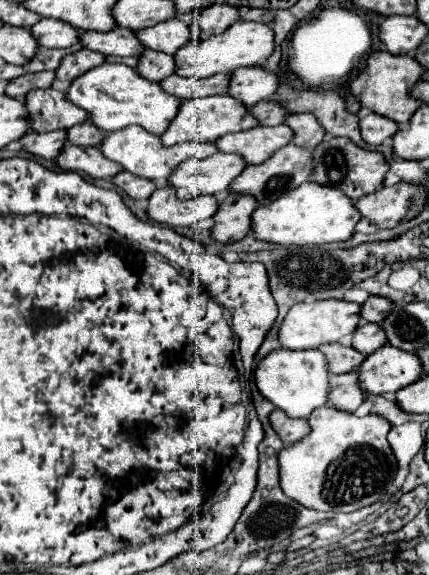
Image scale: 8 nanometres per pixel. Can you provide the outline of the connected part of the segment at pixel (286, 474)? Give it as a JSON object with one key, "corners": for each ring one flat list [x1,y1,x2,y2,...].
{"corners":[[331,406,317,408,307,422,311,432,279,452,279,482,285,496,323,512,355,512,377,502,397,474,395,456,387,442,389,422,375,414,357,418]]}

